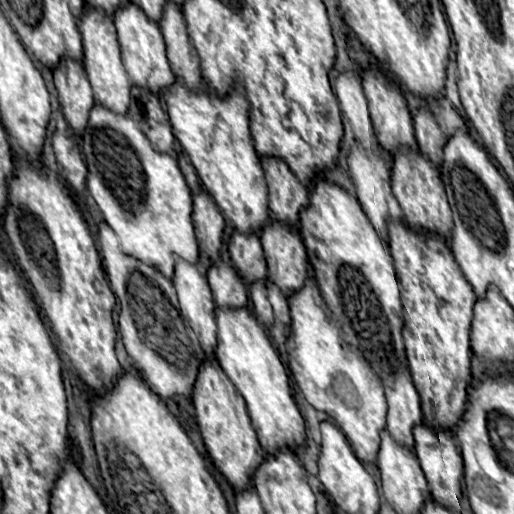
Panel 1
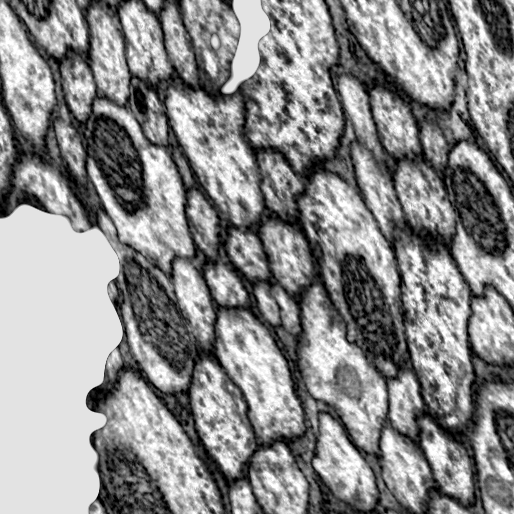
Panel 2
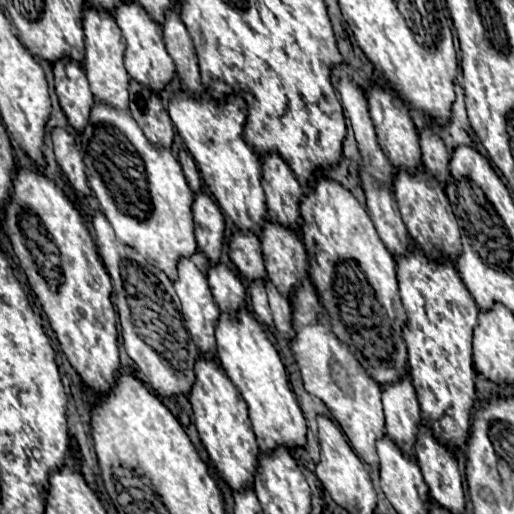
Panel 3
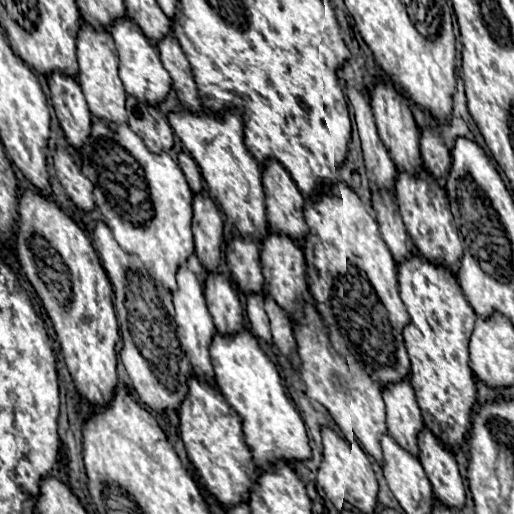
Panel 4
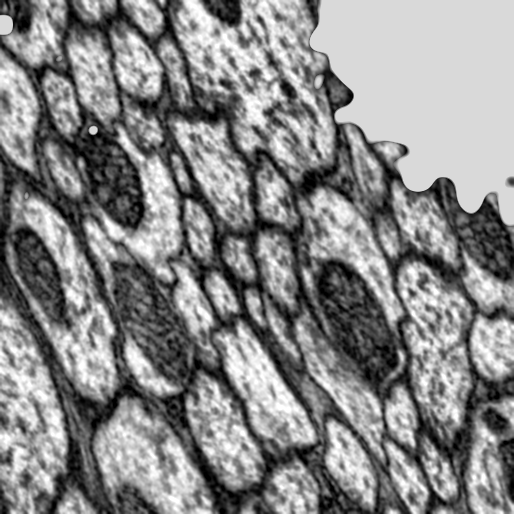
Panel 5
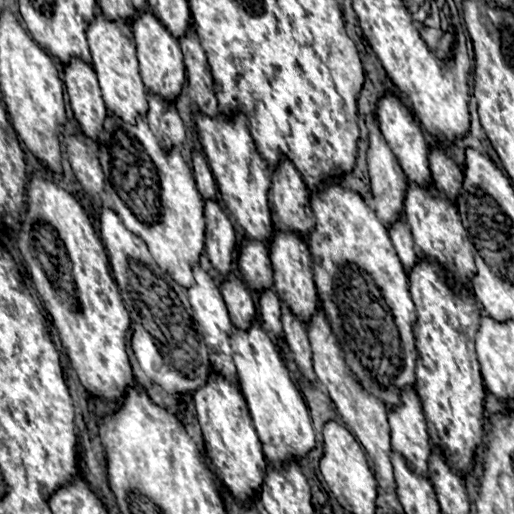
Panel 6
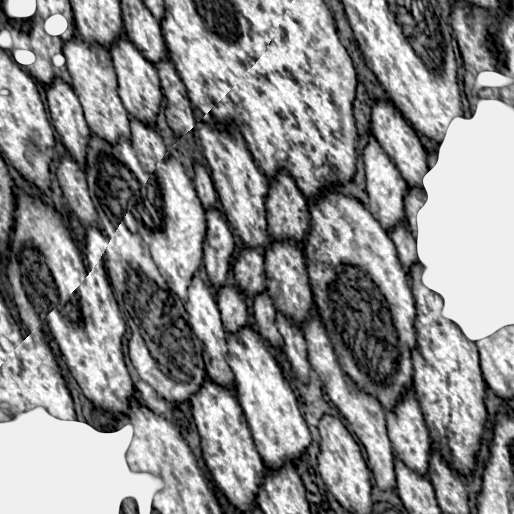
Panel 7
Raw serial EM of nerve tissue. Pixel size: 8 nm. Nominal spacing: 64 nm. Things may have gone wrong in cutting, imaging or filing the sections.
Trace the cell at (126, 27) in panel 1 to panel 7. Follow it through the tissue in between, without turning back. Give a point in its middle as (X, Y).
(139, 85)

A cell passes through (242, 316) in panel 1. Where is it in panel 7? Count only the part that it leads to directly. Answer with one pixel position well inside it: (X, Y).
(272, 412)

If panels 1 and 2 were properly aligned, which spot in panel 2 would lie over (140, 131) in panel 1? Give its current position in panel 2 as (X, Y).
(138, 120)

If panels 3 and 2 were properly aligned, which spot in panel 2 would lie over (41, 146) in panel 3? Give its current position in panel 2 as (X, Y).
(44, 141)

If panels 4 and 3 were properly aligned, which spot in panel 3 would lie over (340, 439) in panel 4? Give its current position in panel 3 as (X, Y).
(337, 433)

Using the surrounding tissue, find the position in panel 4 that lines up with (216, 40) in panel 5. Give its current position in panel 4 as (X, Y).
(223, 51)

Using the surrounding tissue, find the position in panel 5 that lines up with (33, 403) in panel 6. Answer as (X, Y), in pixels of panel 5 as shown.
(27, 420)

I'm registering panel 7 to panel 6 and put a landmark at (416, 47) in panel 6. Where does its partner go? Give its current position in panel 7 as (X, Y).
(405, 48)

